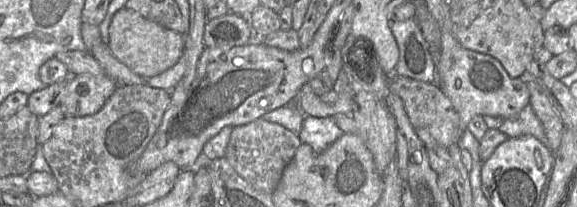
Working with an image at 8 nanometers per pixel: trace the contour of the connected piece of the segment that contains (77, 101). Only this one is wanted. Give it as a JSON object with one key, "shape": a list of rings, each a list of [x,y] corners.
{"shape":[[[70,76],[59,106],[66,117],[84,117],[99,112],[117,84],[108,76]]]}

